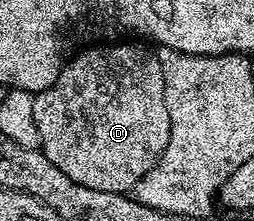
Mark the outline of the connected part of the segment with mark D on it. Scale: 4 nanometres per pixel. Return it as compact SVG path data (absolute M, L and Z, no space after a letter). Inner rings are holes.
M101 42L96 46L82 47L80 51L66 60L61 68L59 78L55 78L55 82L51 86L47 86L47 90L34 95L35 126L39 130L39 138L41 139L39 151L48 160L55 162L55 166L59 166L59 170L63 170L63 174L67 174L67 178L71 182L79 182L79 186L87 186L91 190L128 193L154 168L157 164L157 159L160 158L167 146L167 138L171 138L171 118L167 114L161 64L157 61L157 57L152 51L148 52L147 49L140 48L140 46L145 47L137 42Z

